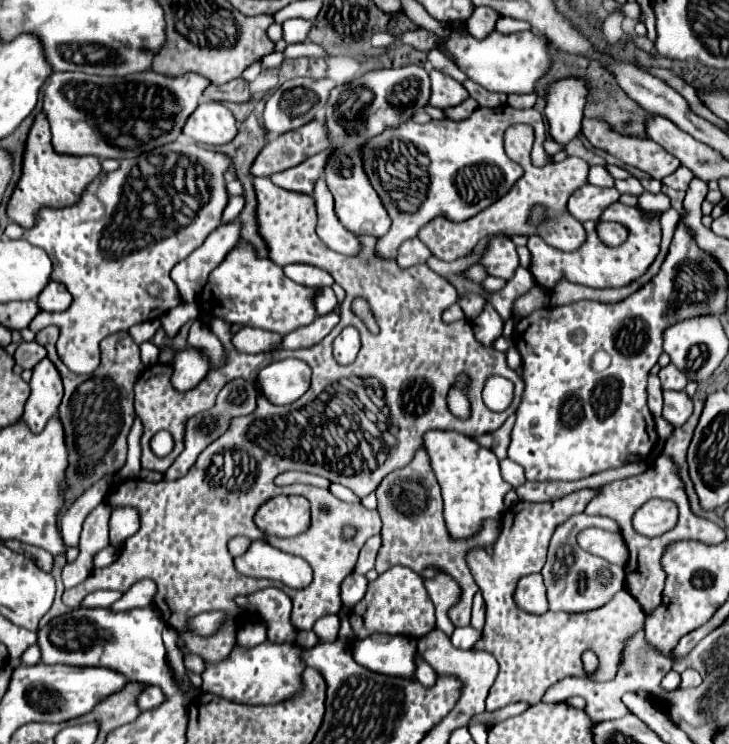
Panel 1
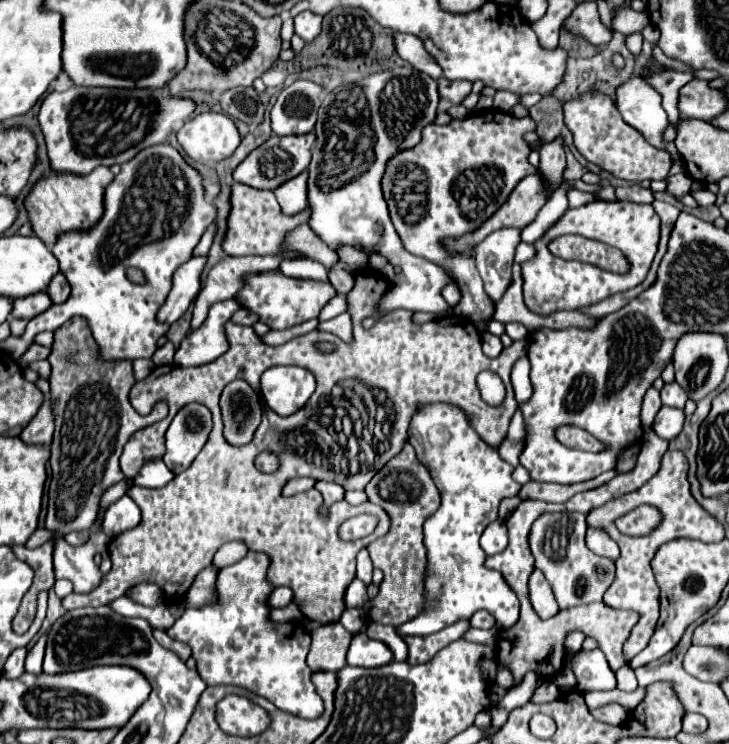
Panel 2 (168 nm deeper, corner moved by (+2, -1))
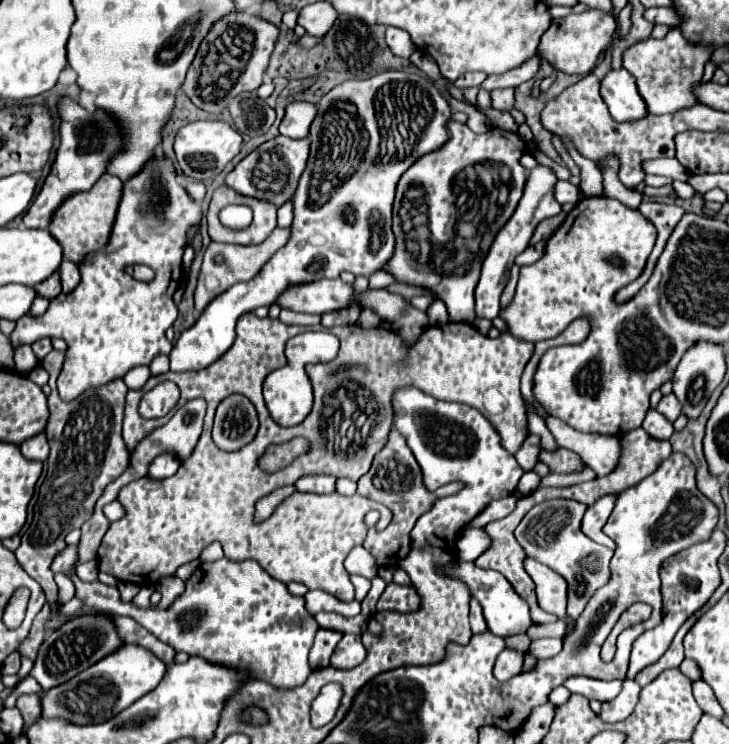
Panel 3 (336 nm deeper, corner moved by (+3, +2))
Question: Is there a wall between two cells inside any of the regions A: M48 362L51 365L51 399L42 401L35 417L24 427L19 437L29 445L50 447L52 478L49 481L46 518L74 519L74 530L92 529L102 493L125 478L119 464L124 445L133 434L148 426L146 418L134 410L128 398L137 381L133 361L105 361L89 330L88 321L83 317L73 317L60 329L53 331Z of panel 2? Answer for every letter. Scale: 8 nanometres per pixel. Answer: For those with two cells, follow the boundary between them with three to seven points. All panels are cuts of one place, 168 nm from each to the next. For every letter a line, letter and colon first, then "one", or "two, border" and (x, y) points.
A: two, border (51, 399), (54, 429), (50, 445)

